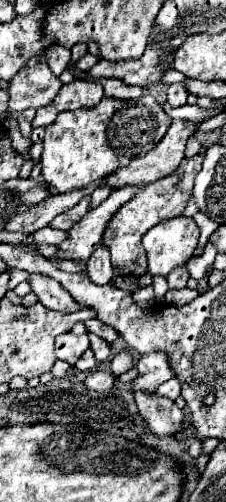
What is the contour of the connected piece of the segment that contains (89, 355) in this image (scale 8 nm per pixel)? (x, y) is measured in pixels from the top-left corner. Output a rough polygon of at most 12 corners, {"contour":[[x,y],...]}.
{"contour":[[88,348],[74,364],[78,370],[96,370],[98,362]]}

